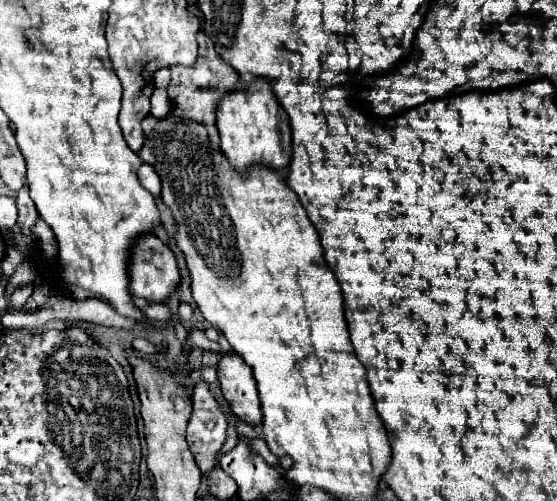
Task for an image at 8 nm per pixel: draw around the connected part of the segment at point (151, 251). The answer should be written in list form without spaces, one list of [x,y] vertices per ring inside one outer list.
[[[142,235],[136,241],[136,247],[132,247],[132,259],[128,259],[128,277],[130,277],[130,291],[138,297],[148,299],[150,303],[164,303],[168,299],[168,295],[178,289],[178,281],[180,281],[180,273],[178,273],[178,265],[176,265],[176,257],[174,253],[168,249],[168,245],[164,245],[158,237],[154,235]]]

